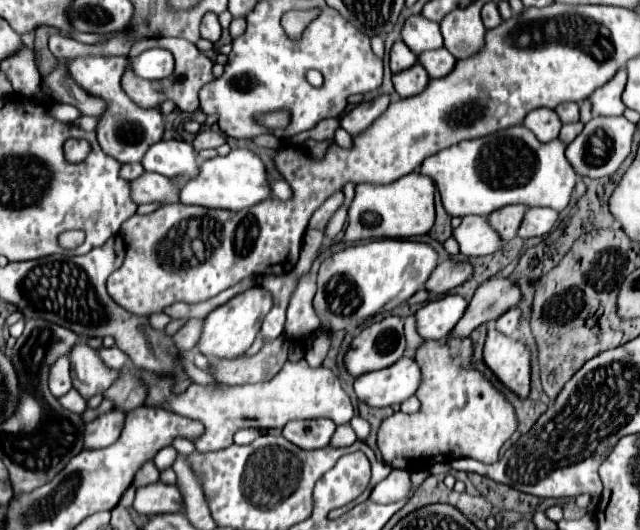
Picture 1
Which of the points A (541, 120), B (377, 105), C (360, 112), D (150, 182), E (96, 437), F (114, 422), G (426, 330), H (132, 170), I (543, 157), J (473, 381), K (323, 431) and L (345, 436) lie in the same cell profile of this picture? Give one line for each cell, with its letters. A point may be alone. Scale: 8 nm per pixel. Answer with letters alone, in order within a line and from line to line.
A
B C
D
E F
G
H
I
J
K
L

